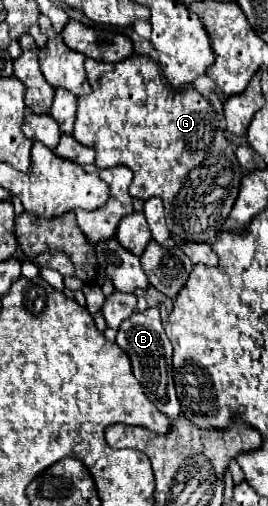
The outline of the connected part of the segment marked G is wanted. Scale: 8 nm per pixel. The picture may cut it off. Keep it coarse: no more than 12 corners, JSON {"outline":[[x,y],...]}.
{"outline":[[146,54],[86,58],[72,136],[212,242],[242,170],[210,100]]}

